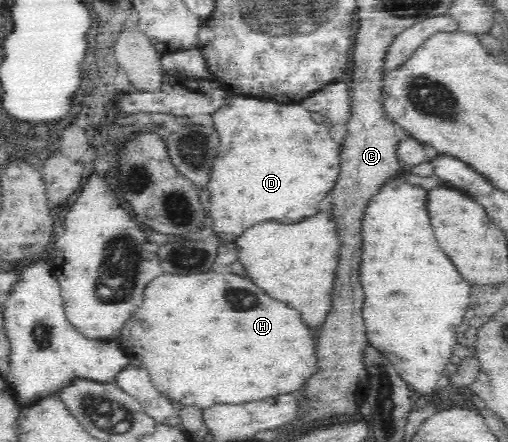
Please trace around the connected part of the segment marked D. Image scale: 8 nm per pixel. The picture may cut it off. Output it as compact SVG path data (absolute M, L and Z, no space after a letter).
M228 93L225 95L225 103L214 111L212 120L214 121L213 127L218 132L220 144L218 146L218 154L212 162L212 170L210 170L210 180L208 180L208 190L210 190L210 206L208 206L208 216L212 220L212 230L220 236L222 242L233 241L236 236L240 236L248 228L260 224L260 222L278 222L278 224L298 224L304 218L314 216L322 210L324 198L332 190L333 184L336 182L337 174L339 173L339 158L338 150L340 144L334 142L330 137L329 131L331 129L328 123L316 123L310 117L310 111L298 103L281 103L270 99L259 99L258 97L246 97L244 95L236 95Z

